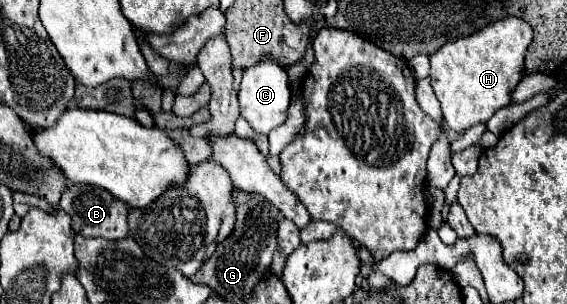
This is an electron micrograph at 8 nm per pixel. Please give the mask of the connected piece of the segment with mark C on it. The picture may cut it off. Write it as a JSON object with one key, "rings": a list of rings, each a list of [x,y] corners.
{"rings":[[[264,59],[262,63],[244,69],[238,101],[240,101],[240,115],[250,123],[250,127],[256,133],[268,135],[272,129],[282,125],[288,117],[288,105],[290,105],[290,87],[284,67],[278,65],[276,61]]]}

